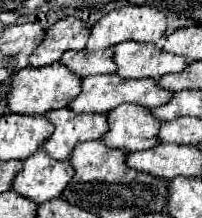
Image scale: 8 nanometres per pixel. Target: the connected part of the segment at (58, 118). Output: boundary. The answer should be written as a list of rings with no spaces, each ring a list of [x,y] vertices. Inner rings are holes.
[[[69,107],[49,111],[47,119],[55,125],[55,133],[45,141],[43,149],[53,159],[69,159],[75,145],[101,139],[109,131],[105,117],[105,113],[75,113]]]

